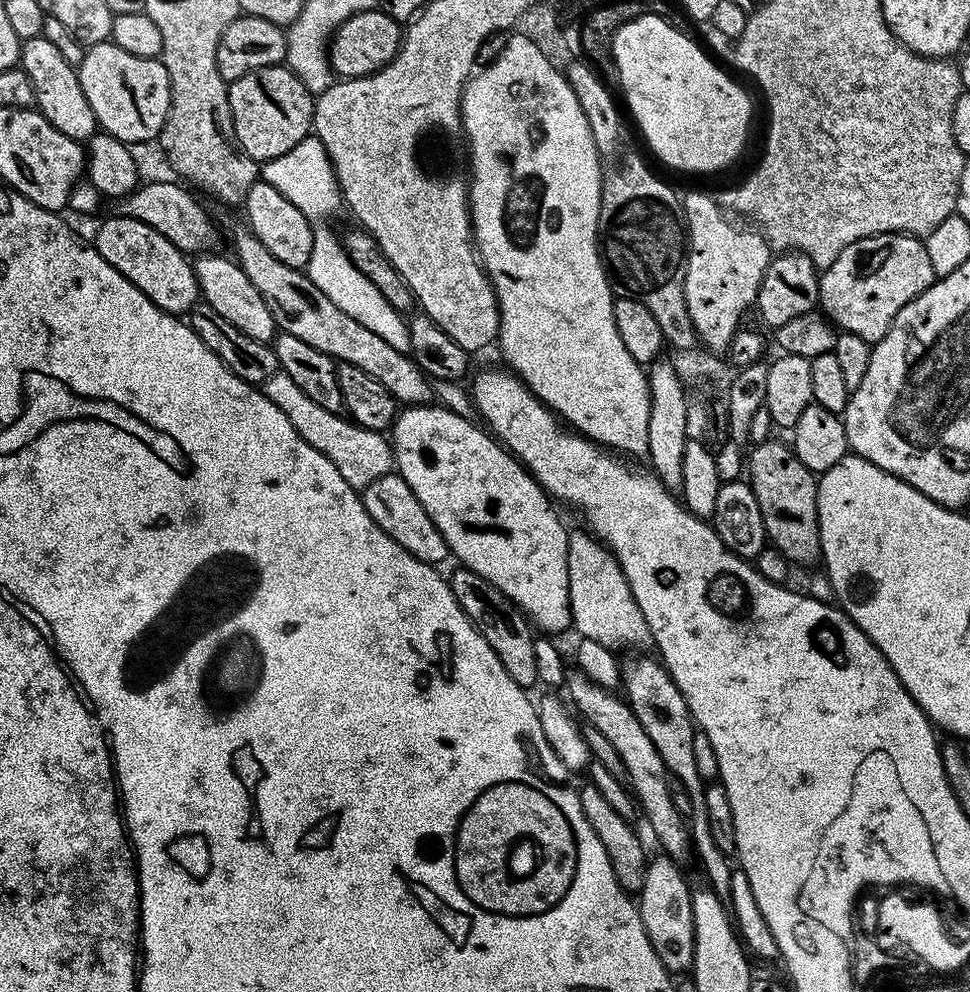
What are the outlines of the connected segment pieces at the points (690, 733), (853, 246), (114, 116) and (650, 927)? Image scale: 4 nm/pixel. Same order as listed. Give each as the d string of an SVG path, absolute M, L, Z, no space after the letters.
M636 650L625 655L620 660L620 684L624 688L626 697L638 722L642 722L642 730L650 734L650 742L654 742L654 750L662 754L662 762L668 767L669 777L679 783L688 791L689 802L692 804L690 815L690 831L692 834L692 847L696 858L704 867L704 874L709 881L710 889L724 903L731 905L730 882L732 881L733 865L728 865L729 853L718 850L714 842L714 834L710 834L710 818L706 818L706 802L704 789L706 781L698 774L697 763L694 762L694 727L692 713L686 706L686 698L678 690L672 676L665 670L663 663L655 655L647 656L647 651Z
M887 232L870 238L862 238L858 242L850 242L828 268L820 272L819 307L824 316L837 329L858 334L870 345L875 346L890 330L898 310L906 306L914 298L921 296L924 291L938 278L934 274L934 266L930 266L930 254L926 254L924 240L915 236L906 236L903 232Z
M105 42L91 45L78 66L82 94L94 110L97 125L129 146L155 141L170 110L172 87L166 66L159 59L138 58L126 54L122 46Z
M657 854L649 859L646 870L646 882L642 882L642 890L638 893L640 917L646 926L646 934L654 946L654 954L662 958L662 962L673 974L684 974L693 967L695 958L695 924L694 911L691 909L693 889L677 861Z

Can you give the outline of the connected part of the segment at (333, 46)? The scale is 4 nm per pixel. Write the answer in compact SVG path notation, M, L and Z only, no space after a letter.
M379 7L354 14L346 18L332 33L328 45L328 62L337 77L346 80L363 81L364 76L383 73L384 67L396 59L400 45L404 43L405 29L390 14L380 11Z

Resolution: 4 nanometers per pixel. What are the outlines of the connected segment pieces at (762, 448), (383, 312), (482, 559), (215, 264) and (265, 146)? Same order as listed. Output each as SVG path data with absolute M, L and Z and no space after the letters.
M769 438L762 444L755 445L746 456L746 480L751 485L754 498L761 510L765 534L771 547L778 549L789 562L796 564L812 564L821 559L820 555L820 523L816 509L817 477L792 453L787 443L779 444L776 438Z
M319 223L313 227L312 233L314 234L314 250L310 254L306 274L314 282L314 286L318 286L318 290L322 290L322 294L326 294L326 298L330 298L330 302L334 302L334 306L338 306L338 310L342 310L342 314L350 314L350 318L354 318L354 322L362 322L362 326L366 326L366 330L378 334L378 338L384 339L389 346L394 346L394 350L408 352L410 349L408 320L401 313L396 312L394 306L390 306L390 302L386 302L386 298L382 298L378 286L374 286L374 282L370 282L370 278L363 276L352 265L350 258L344 253L344 246L339 235L335 236L326 225Z
M436 402L405 407L397 415L396 422L390 429L390 439L394 449L395 471L404 479L406 486L410 486L410 490L414 490L414 498L418 498L418 502L422 502L422 506L426 510L426 514L430 514L434 526L438 526L442 538L446 538L449 553L453 557L457 556L460 559L457 561L463 567L474 570L474 574L482 574L482 578L486 578L491 584L498 586L498 590L502 590L502 594L506 594L506 598L511 600L539 631L540 628L544 631L541 633L552 634L548 632L569 631L572 628L570 590L568 589L569 529L567 527L564 528L559 514L552 509L553 501L550 499L548 493L540 487L540 483L532 477L531 472L503 444L493 439L479 423L467 420L466 418L458 418L458 414L451 407L439 408Z
M200 254L194 260L203 303L218 310L218 314L222 314L222 318L234 322L234 326L238 326L238 330L242 330L242 334L250 334L250 338L258 338L265 342L271 341L277 331L277 326L274 322L274 314L270 314L270 306L266 306L262 294L258 294L254 282L250 282L250 278L246 278L246 274L240 269L235 259L228 257L227 260L224 256L216 255Z
M284 64L250 70L250 74L242 74L242 78L231 81L228 84L228 101L236 143L258 162L290 154L290 150L294 150L294 146L313 131L312 119L316 109L313 93Z

